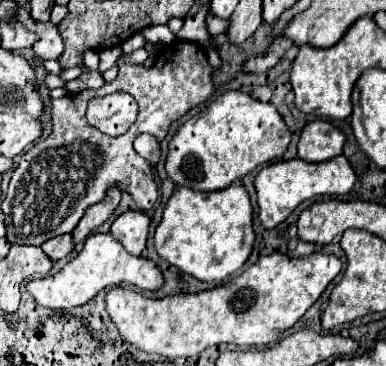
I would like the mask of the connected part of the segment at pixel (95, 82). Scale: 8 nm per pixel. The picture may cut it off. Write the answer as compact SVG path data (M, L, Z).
M85 70L79 78L67 82L65 90L67 92L79 92L79 90L85 90L85 88L101 88L103 84L105 82L103 82L101 72L89 72L89 70Z

